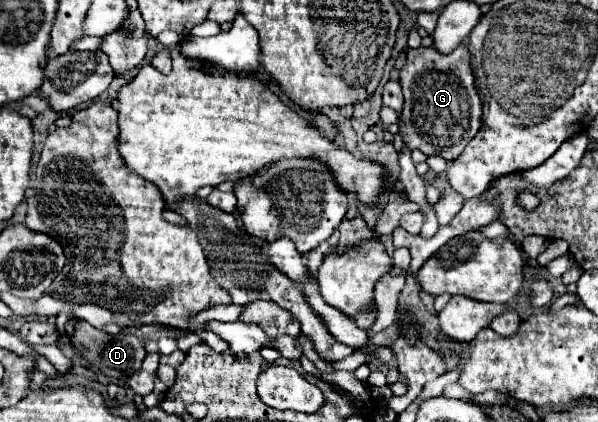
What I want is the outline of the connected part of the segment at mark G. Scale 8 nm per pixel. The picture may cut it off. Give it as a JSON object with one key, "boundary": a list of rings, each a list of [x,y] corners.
{"boundary":[[[459,45],[449,55],[439,53],[435,47],[407,49],[407,63],[399,73],[399,83],[405,97],[399,131],[405,145],[425,155],[457,159],[477,135],[483,119],[483,105],[475,89],[467,47]]]}

